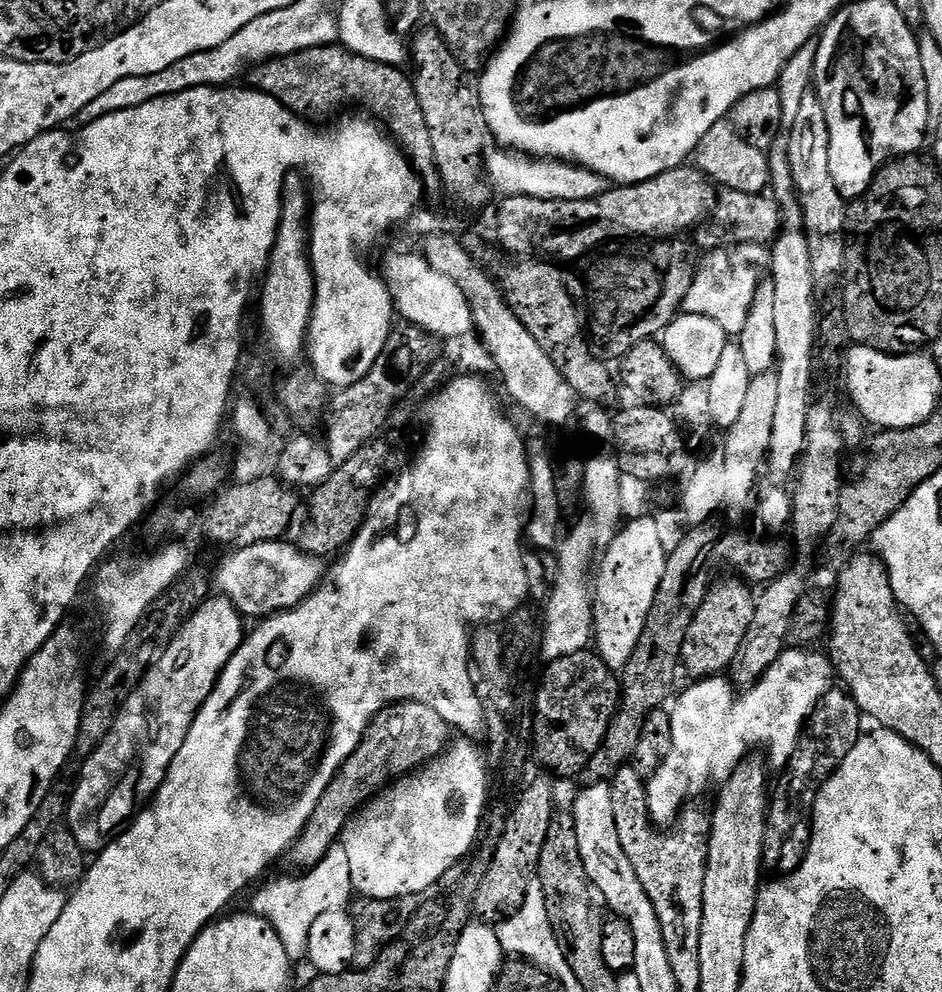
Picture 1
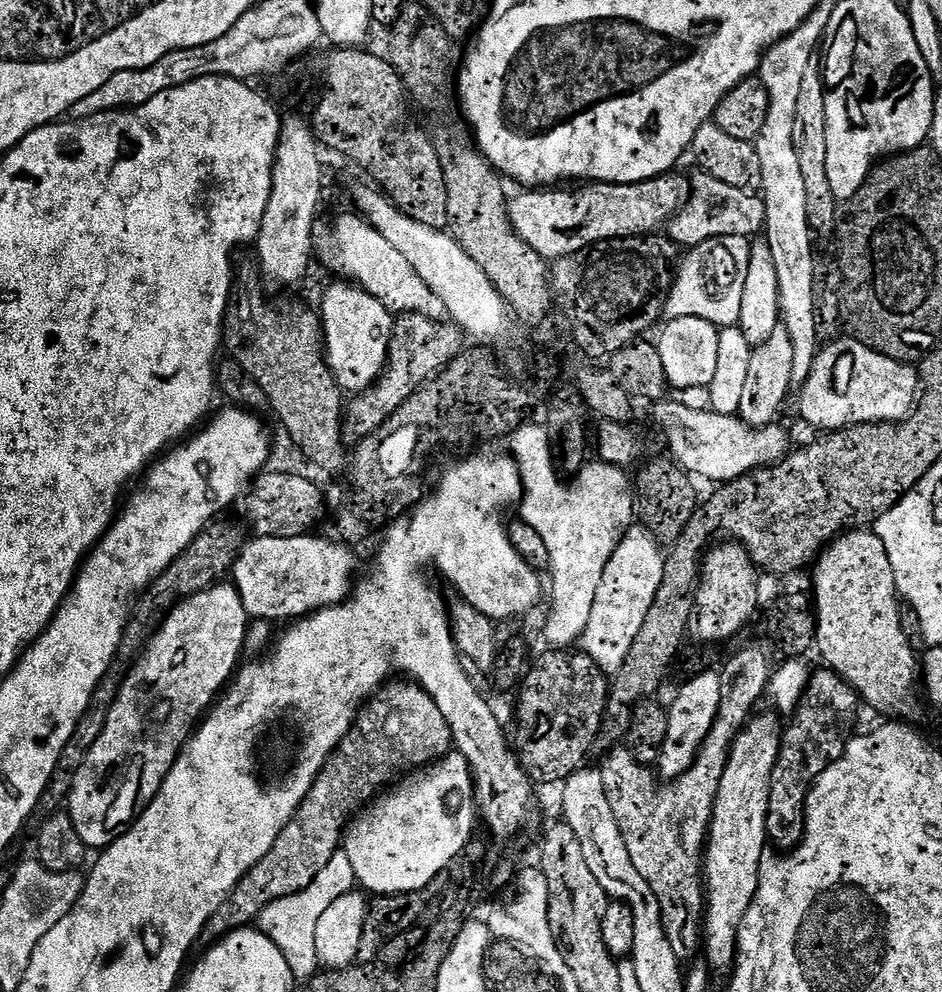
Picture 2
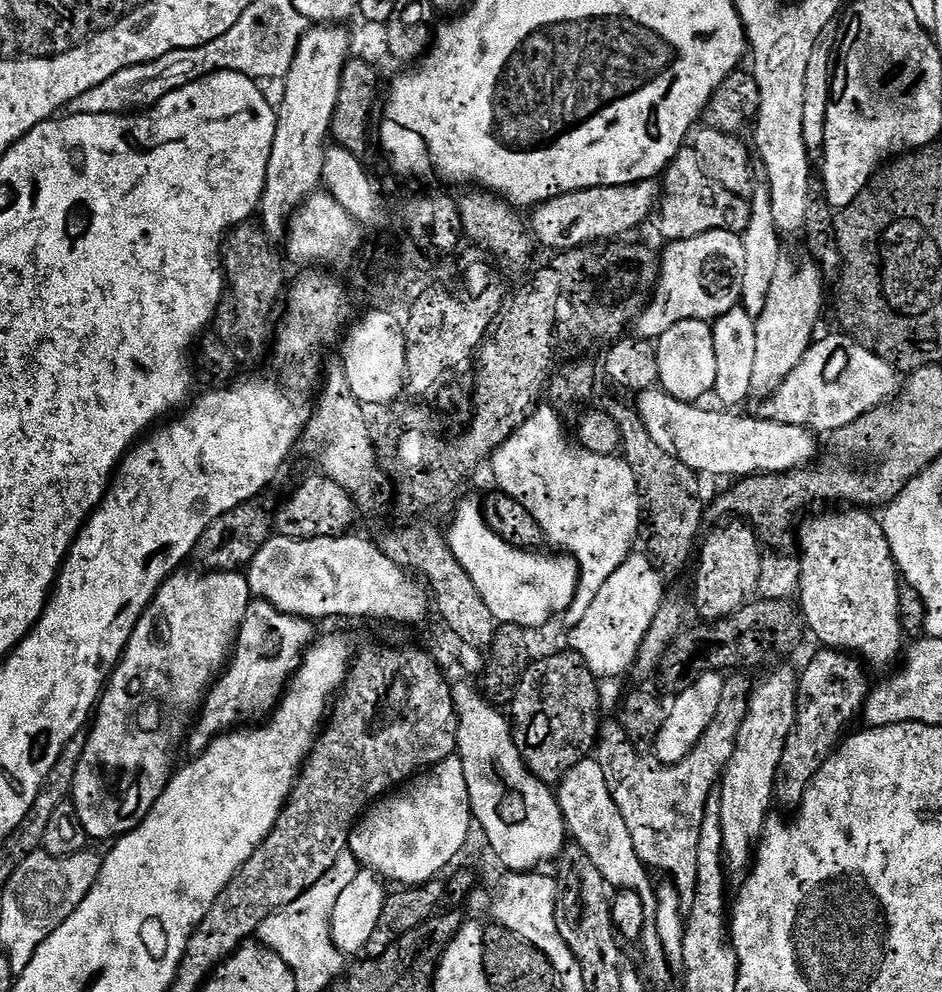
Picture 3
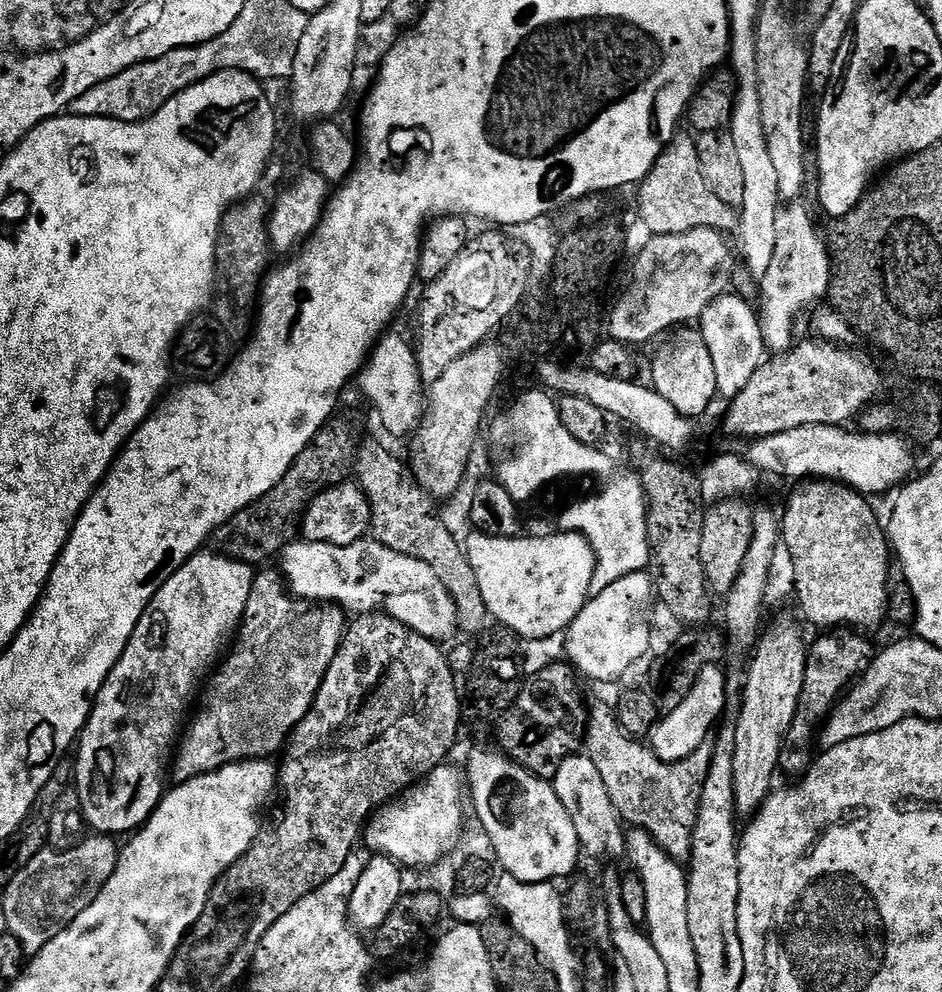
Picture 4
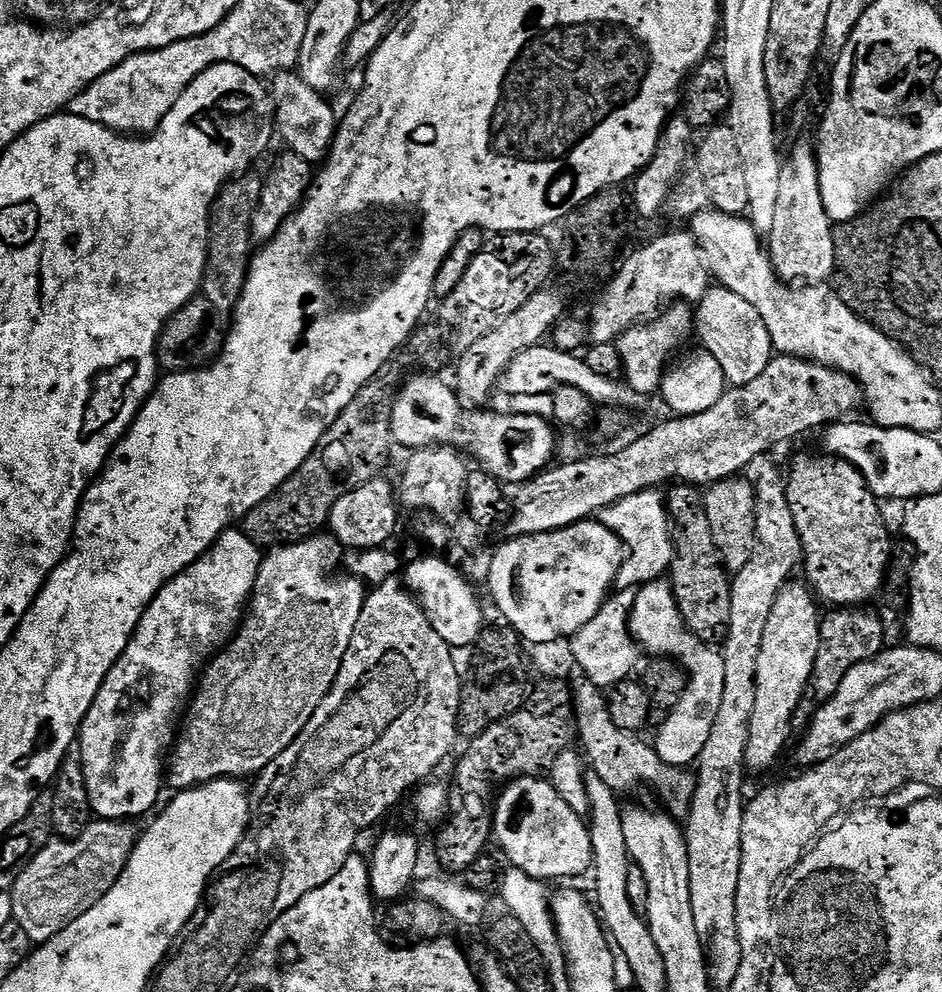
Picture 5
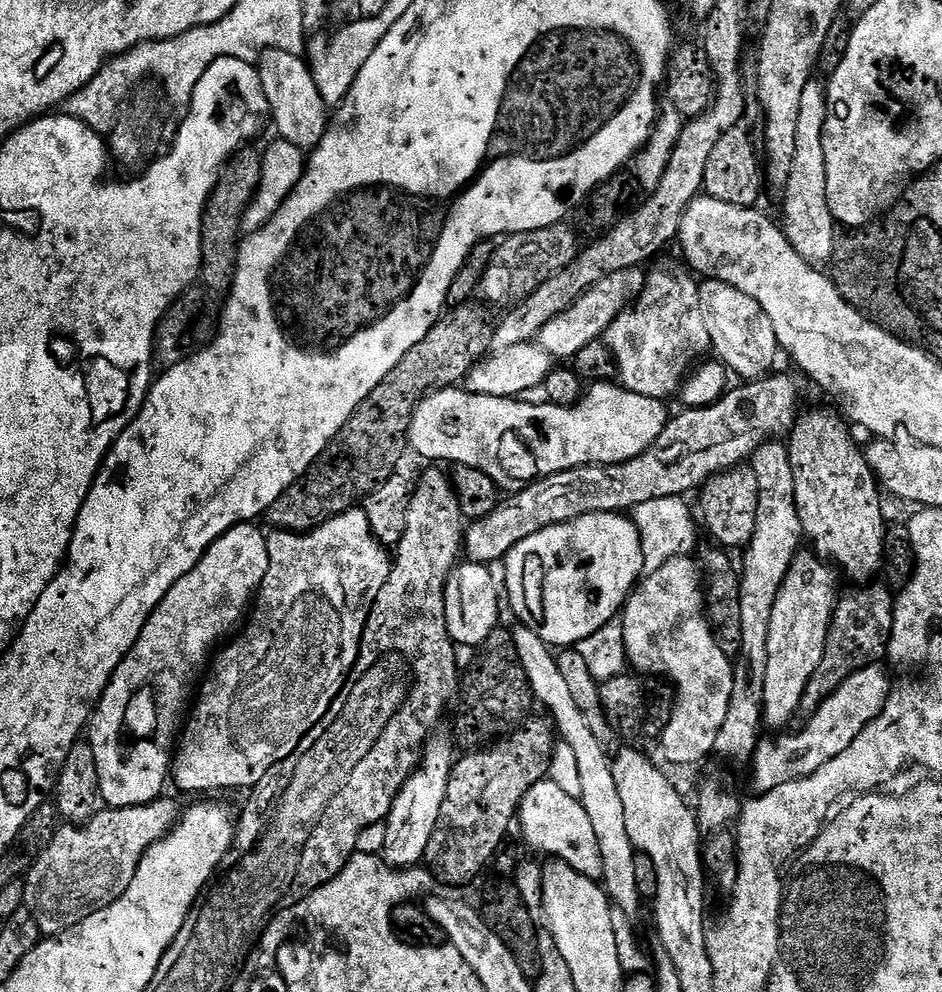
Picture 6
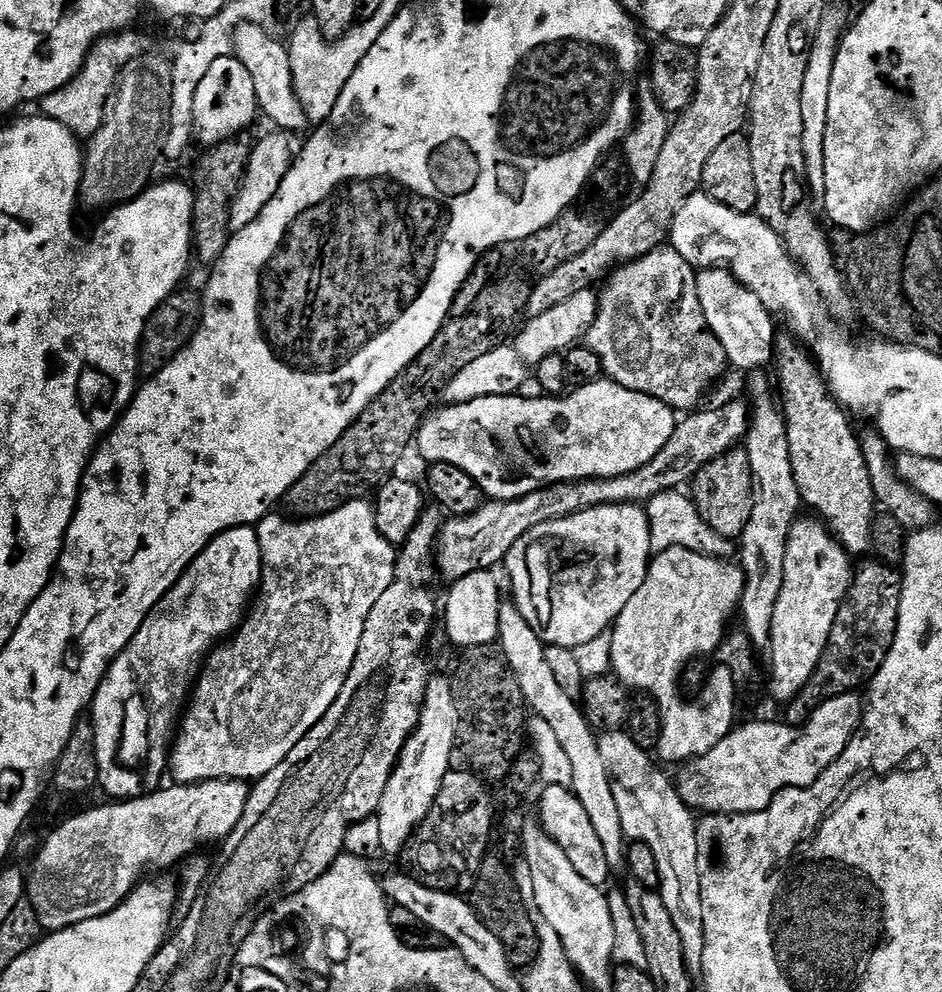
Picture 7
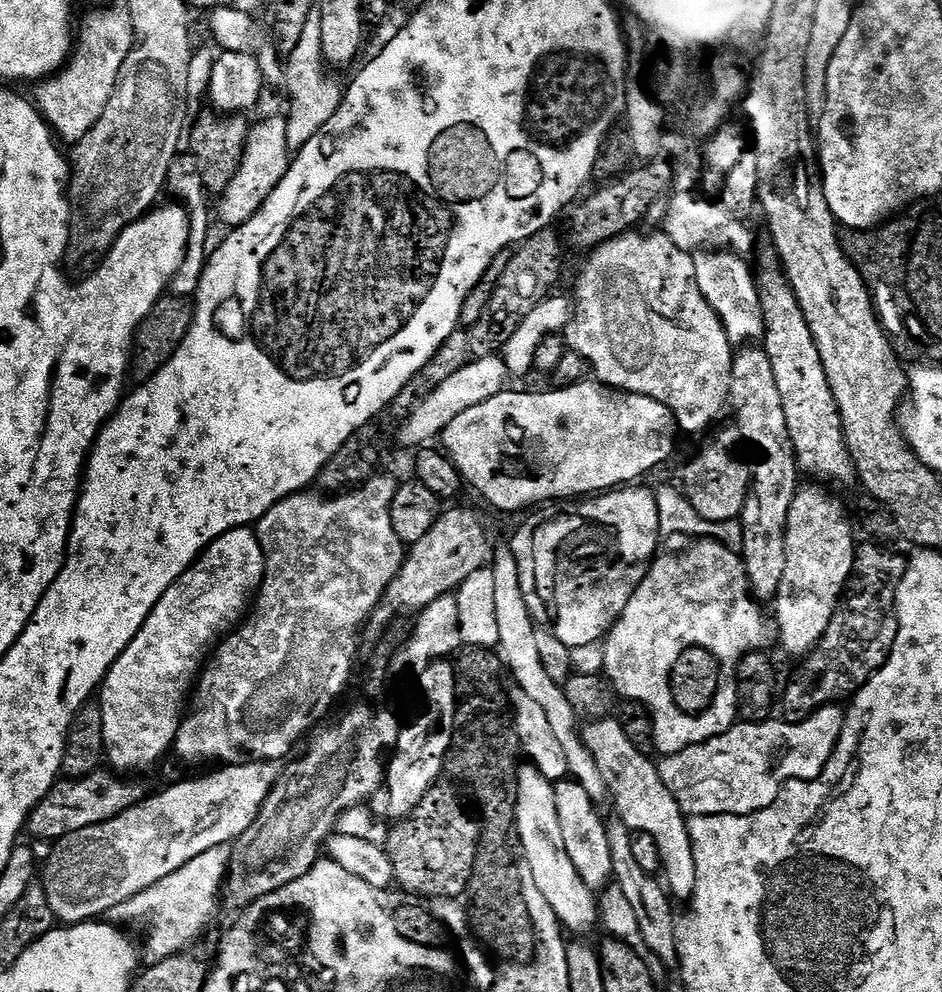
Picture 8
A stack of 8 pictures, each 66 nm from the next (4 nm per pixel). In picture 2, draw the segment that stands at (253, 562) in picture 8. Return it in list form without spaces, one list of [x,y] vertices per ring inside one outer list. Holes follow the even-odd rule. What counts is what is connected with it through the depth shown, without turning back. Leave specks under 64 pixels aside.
[[[217,582],[210,588],[195,592],[193,596],[185,597],[161,619],[159,628],[144,651],[127,669],[116,700],[108,711],[106,726],[76,771],[72,793],[66,801],[66,811],[85,849],[109,848],[118,837],[128,832],[137,816],[144,813],[148,803],[156,797],[198,721],[213,707],[214,701],[233,679],[241,663],[240,651],[246,648],[249,627],[250,617],[242,606],[238,590],[228,582]]]

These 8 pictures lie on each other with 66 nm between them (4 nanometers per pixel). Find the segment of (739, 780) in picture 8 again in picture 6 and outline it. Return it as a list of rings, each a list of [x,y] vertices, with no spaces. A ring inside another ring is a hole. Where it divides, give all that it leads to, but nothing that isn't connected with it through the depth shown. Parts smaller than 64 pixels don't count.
[[[875,663],[850,674],[850,678],[846,678],[838,690],[823,700],[815,714],[803,725],[801,732],[789,731],[777,735],[780,736],[777,740],[764,738],[757,743],[756,751],[750,759],[752,784],[757,788],[757,793],[763,794],[778,786],[786,786],[786,782],[801,780],[822,770],[826,762],[838,758],[838,754],[842,754],[842,750],[846,750],[850,742],[854,742],[854,738],[858,738],[858,734],[862,734],[862,730],[878,718],[894,687],[893,681],[888,681],[887,670],[880,667],[884,666]]]

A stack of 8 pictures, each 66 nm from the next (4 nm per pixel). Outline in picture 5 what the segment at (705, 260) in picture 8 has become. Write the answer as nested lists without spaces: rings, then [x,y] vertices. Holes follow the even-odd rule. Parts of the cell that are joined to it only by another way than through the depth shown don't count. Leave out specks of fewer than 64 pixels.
[[[723,286],[709,287],[706,295],[699,300],[694,312],[694,332],[698,340],[700,336],[704,343],[701,344],[703,351],[718,358],[725,381],[732,386],[754,382],[754,378],[766,370],[774,355],[772,339],[762,314],[758,314],[758,310],[754,310],[746,298],[738,298],[734,290]]]

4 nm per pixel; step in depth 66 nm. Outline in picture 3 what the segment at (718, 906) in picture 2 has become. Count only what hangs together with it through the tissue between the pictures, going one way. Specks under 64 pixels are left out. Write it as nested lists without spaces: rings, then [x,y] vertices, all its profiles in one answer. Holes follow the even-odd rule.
[[[786,666],[773,667],[773,672],[753,687],[742,730],[738,730],[734,754],[718,785],[722,802],[722,850],[729,877],[743,877],[751,869],[760,837],[764,835],[764,825],[770,819],[768,811],[774,808],[776,771],[778,762],[782,762],[786,738],[794,726],[798,683],[797,673],[782,667]]]

